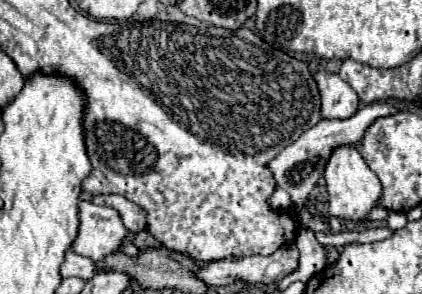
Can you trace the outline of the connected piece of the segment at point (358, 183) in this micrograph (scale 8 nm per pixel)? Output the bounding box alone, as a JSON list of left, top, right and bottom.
[326,147,382,223]

